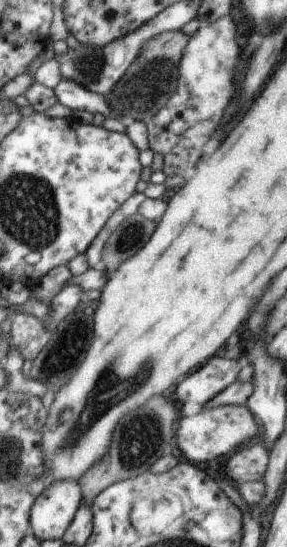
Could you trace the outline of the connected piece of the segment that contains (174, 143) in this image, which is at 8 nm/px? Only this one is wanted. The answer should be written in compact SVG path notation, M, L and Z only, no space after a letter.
M229 16L217 22L201 25L190 36L181 58L180 82L176 94L168 103L146 121L149 134L149 149L164 156L163 171L166 176L182 174L199 160L201 148L209 142L209 134L217 128L223 108L231 100L233 70L237 64L235 24Z

